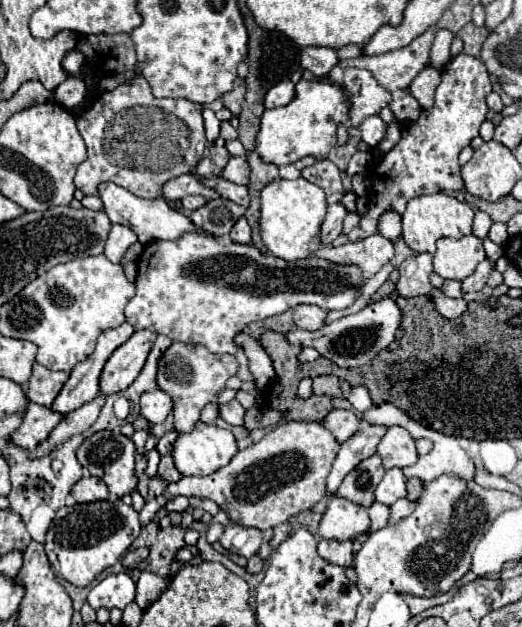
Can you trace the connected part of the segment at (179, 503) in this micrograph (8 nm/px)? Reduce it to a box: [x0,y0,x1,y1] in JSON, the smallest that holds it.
[164,496,190,512]

